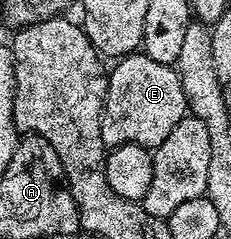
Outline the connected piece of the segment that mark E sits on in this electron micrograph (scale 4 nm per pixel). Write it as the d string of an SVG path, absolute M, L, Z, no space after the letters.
M133 52L117 61L108 74L108 91L102 112L102 144L117 146L161 146L189 113L182 80L172 66L158 64L143 52Z

